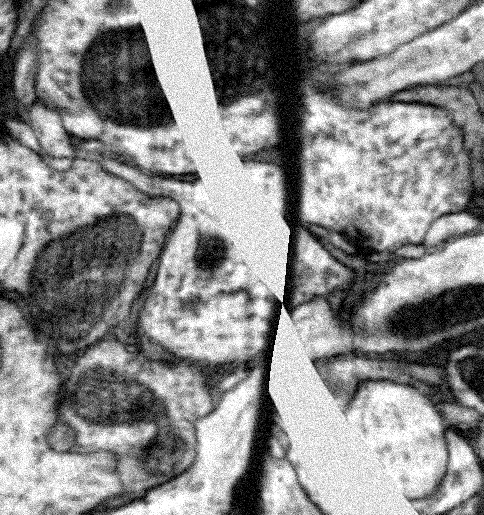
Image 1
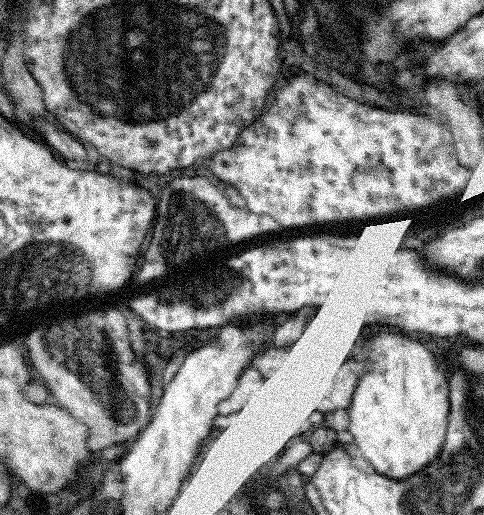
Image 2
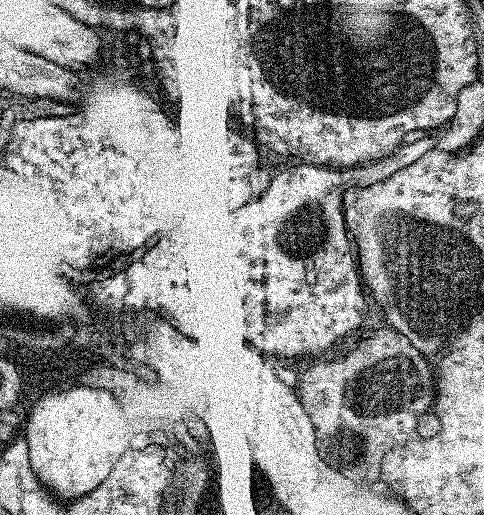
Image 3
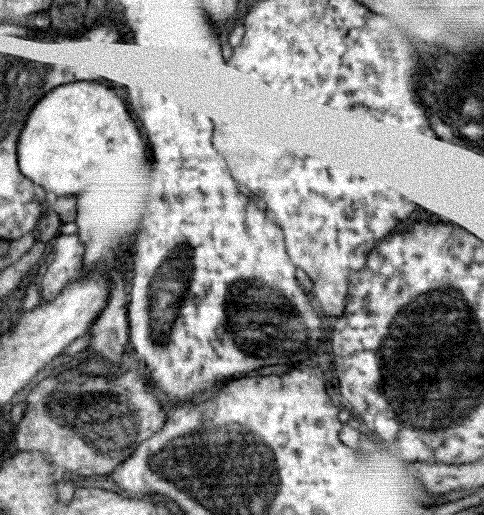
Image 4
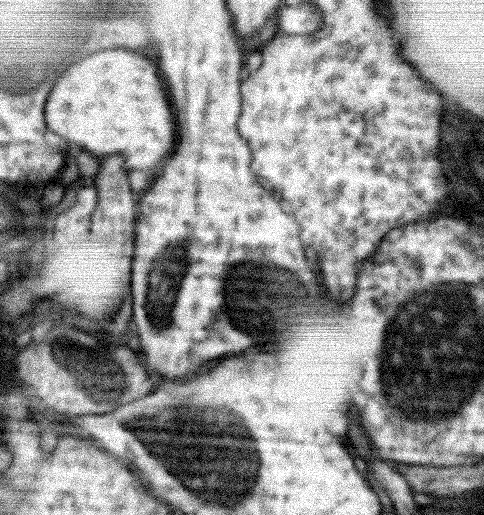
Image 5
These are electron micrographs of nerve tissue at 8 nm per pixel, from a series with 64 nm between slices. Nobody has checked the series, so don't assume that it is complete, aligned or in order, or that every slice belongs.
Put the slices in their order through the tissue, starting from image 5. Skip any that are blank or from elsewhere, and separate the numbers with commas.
5, 4, 2, 3, 1

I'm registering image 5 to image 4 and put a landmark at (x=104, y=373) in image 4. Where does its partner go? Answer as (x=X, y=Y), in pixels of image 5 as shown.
(x=102, y=326)

